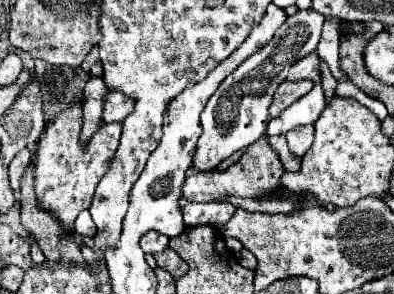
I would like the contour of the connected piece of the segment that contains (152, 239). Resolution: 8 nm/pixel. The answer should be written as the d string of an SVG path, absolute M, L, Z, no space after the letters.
M149 231L149 233L145 233L145 235L141 237L139 245L141 245L141 249L143 249L145 253L157 253L157 251L167 249L169 237L165 237L165 235L157 233L157 231Z

